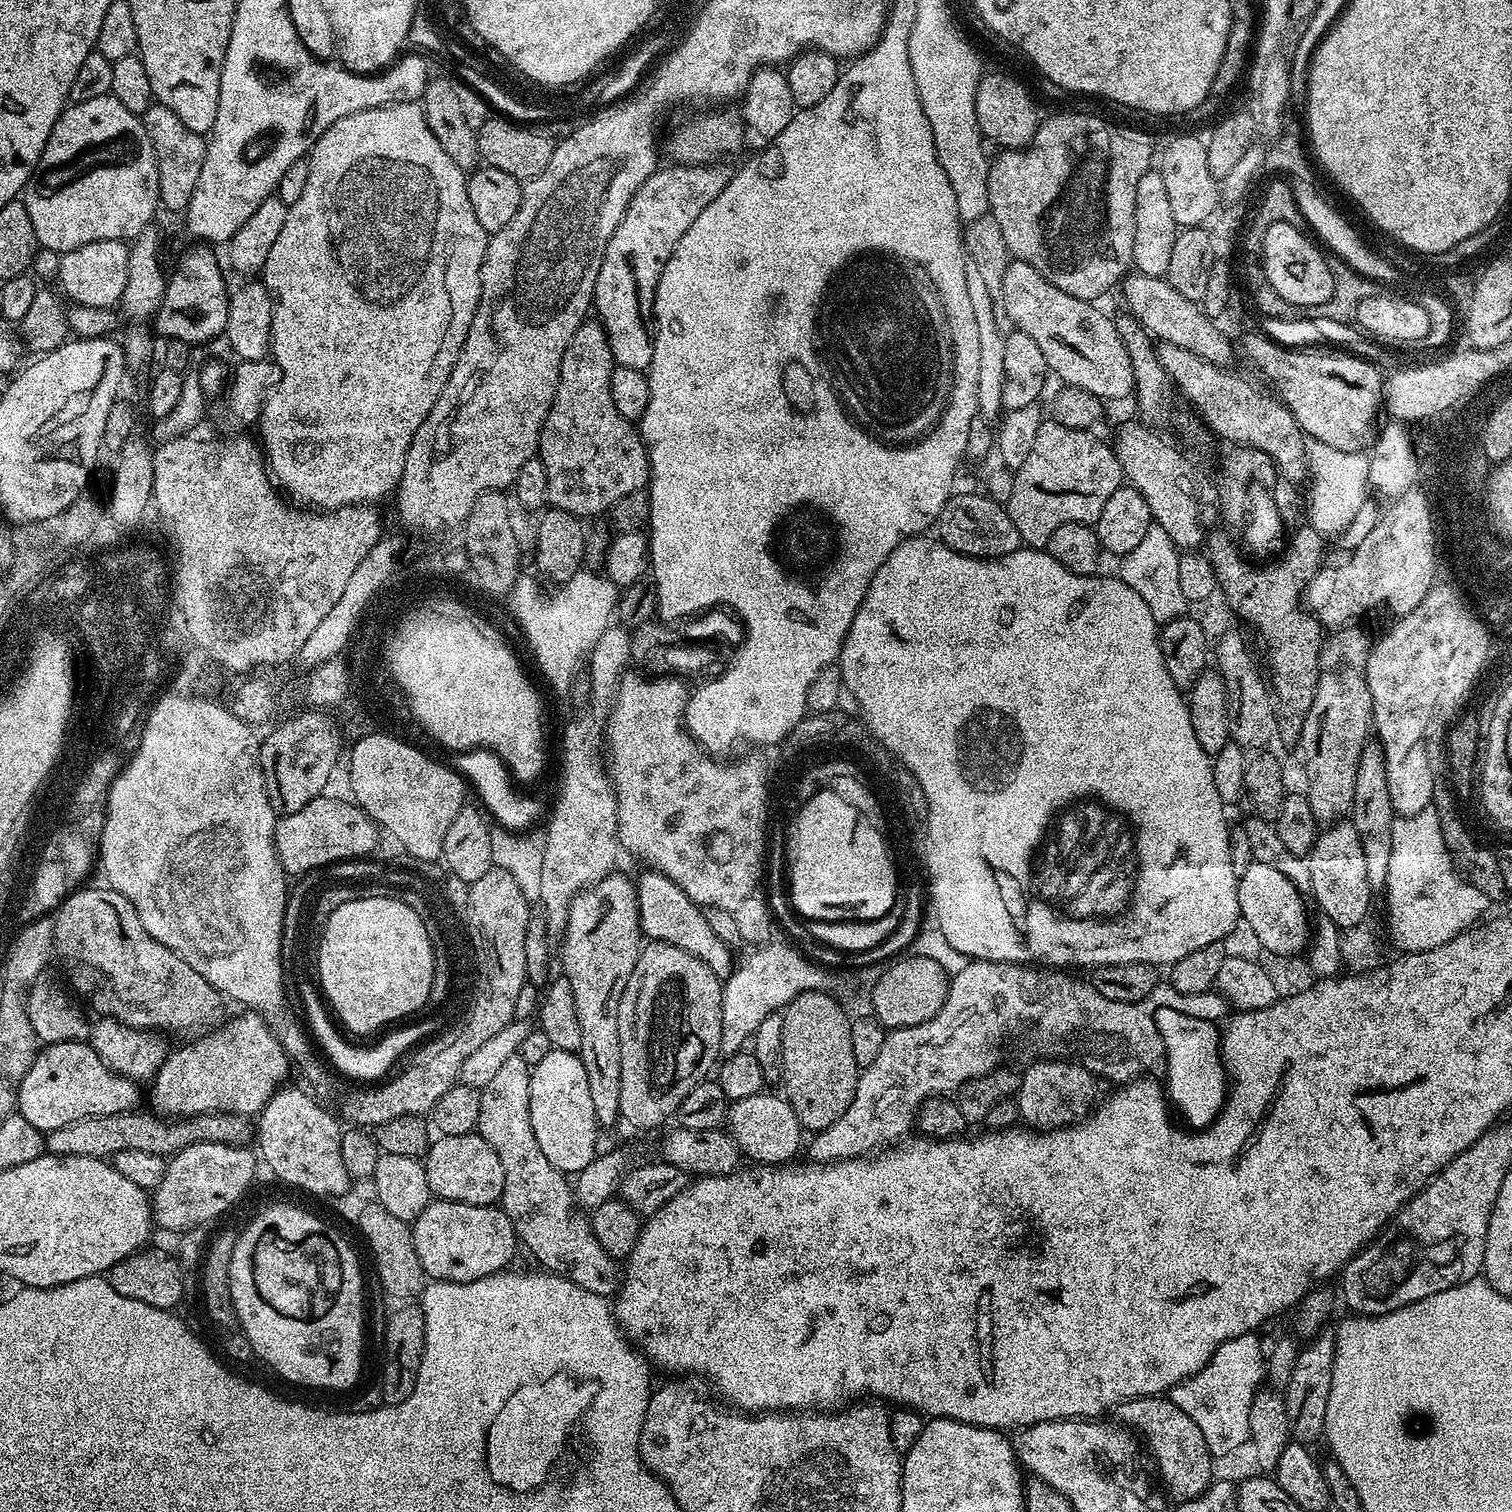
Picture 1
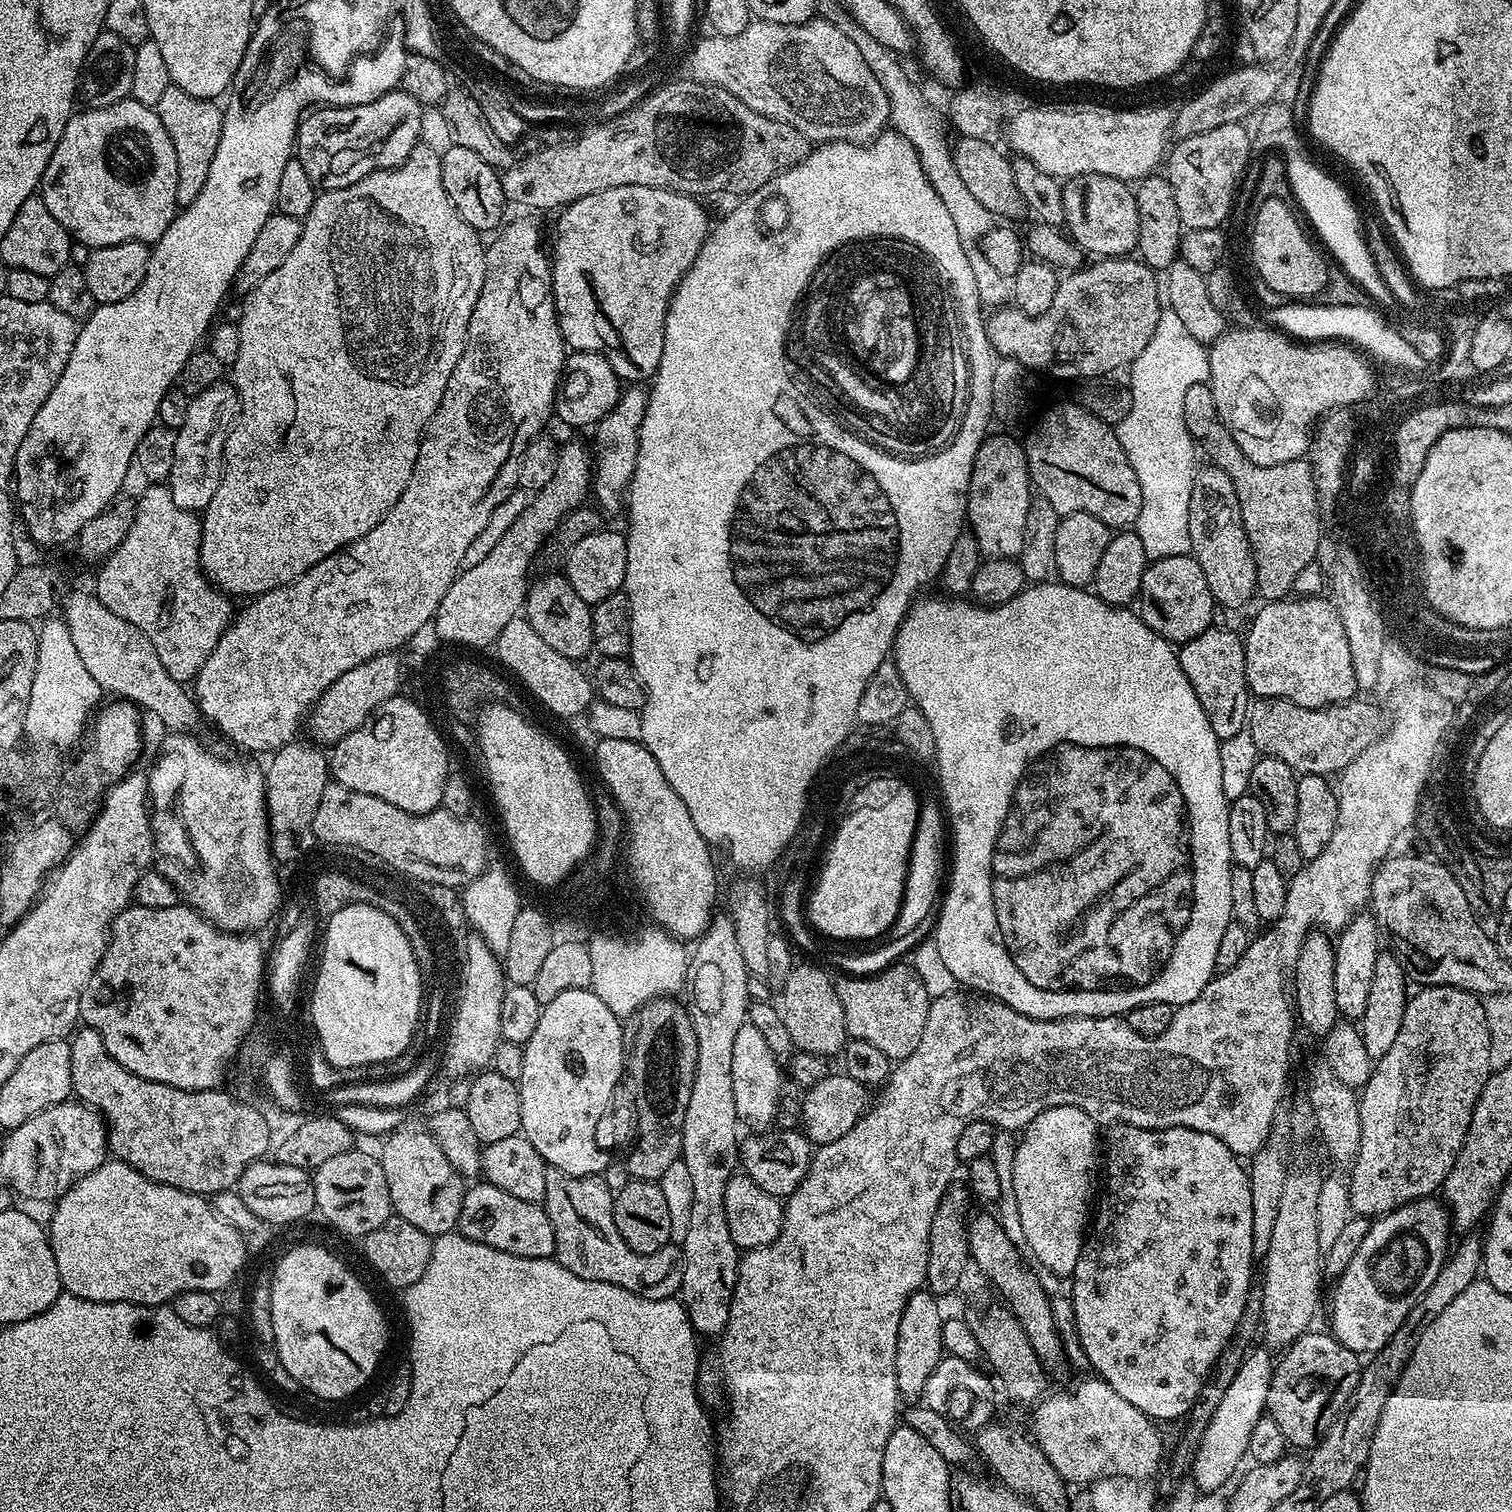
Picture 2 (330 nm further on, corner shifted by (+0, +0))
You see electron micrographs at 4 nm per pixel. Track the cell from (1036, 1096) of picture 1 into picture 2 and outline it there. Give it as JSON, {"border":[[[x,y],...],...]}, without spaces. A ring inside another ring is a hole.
{"border":[[[1054,1106],[1042,1110],[1038,1118],[1028,1123],[1019,1137],[1014,1154],[1013,1184],[1022,1220],[1022,1232],[1025,1234],[1024,1244],[1030,1256],[1032,1251],[1033,1261],[1036,1259],[1046,1271],[1064,1278],[1071,1277],[1076,1269],[1086,1239],[1086,1225],[1090,1220],[1088,1195],[1092,1192],[1092,1171],[1095,1168],[1097,1171],[1098,1168],[1096,1131],[1096,1121],[1088,1117],[1082,1109],[1074,1106]]]}

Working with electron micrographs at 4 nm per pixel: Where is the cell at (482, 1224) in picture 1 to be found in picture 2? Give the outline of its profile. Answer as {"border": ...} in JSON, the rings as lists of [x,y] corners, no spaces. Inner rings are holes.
{"border":[[[487,1182],[476,1183],[480,1184],[473,1188],[471,1185],[462,1198],[458,1221],[461,1236],[522,1258],[547,1260],[555,1253],[554,1226],[550,1226],[550,1218],[539,1203],[514,1198],[514,1194],[506,1194],[506,1190],[498,1190],[498,1186]]]}

